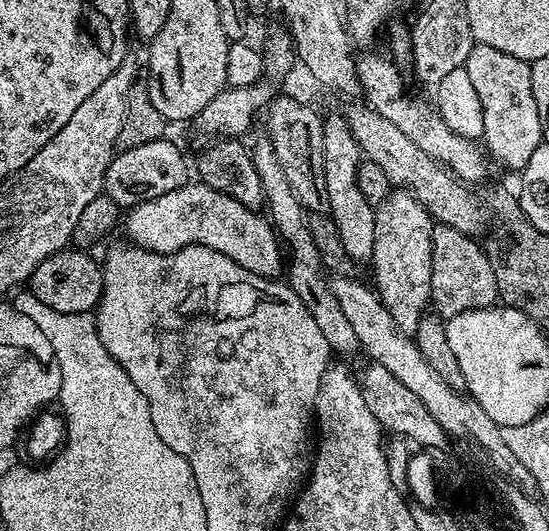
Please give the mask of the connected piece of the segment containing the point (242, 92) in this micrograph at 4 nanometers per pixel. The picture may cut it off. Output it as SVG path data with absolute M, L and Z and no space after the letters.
M286 30L275 31L267 39L267 47L262 48L263 52L263 78L258 79L253 85L244 87L227 87L205 109L201 109L197 126L207 137L243 137L243 134L251 127L251 118L255 111L262 112L267 104L280 94L283 78L291 71L291 62L296 62L295 48L291 42L291 36Z

